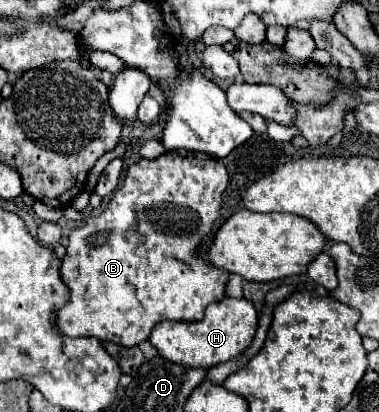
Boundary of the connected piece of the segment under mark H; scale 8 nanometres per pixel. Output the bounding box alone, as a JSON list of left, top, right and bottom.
[149,296,257,368]

